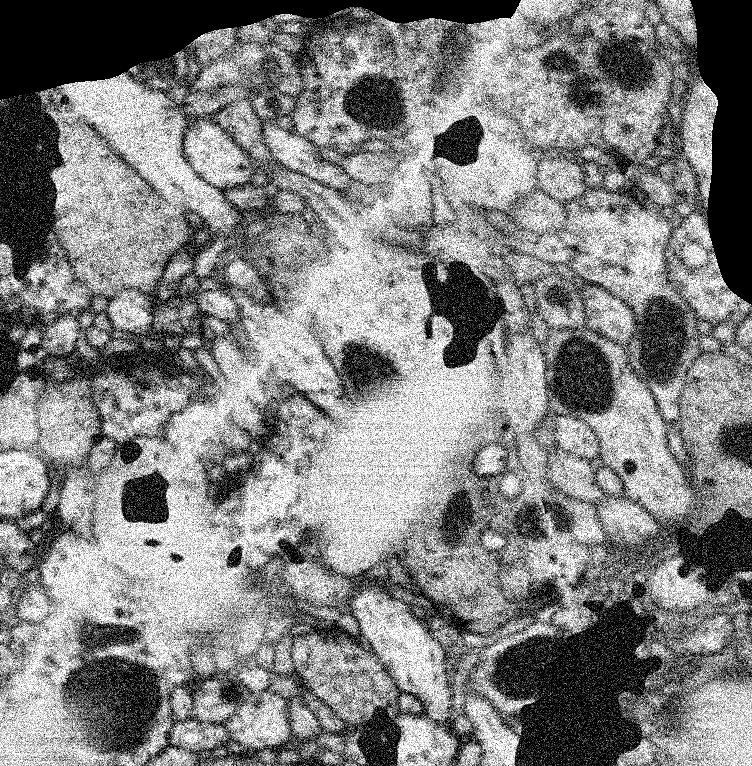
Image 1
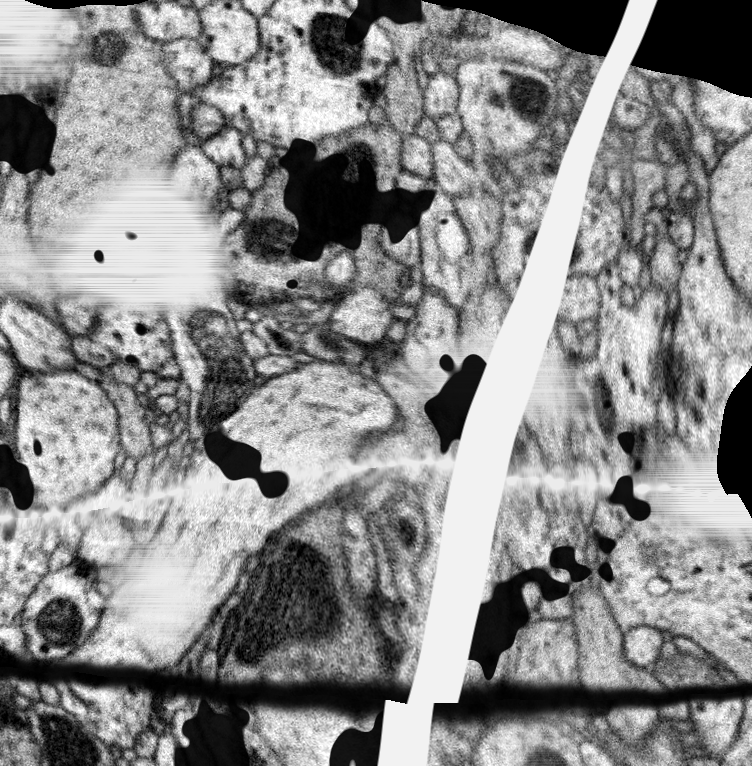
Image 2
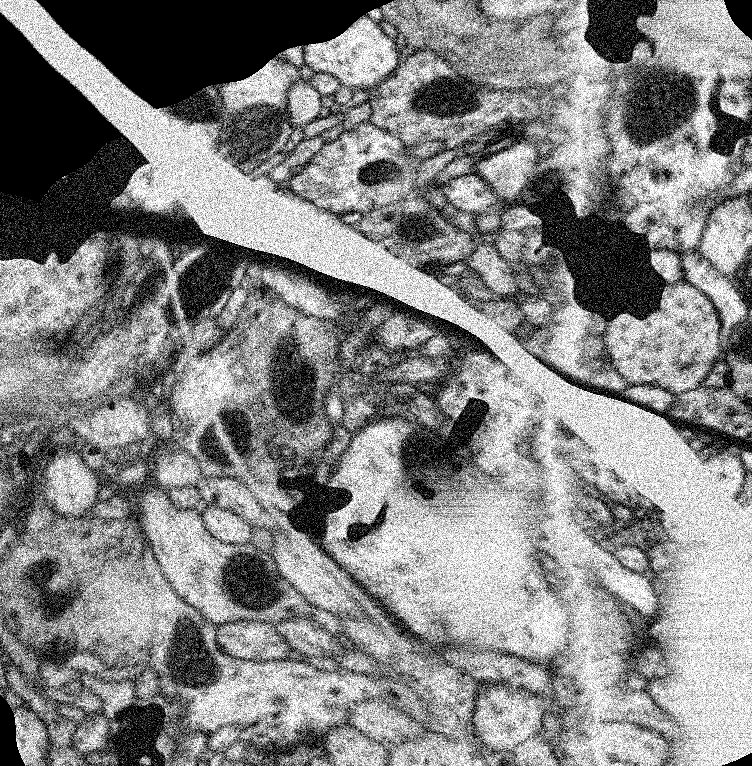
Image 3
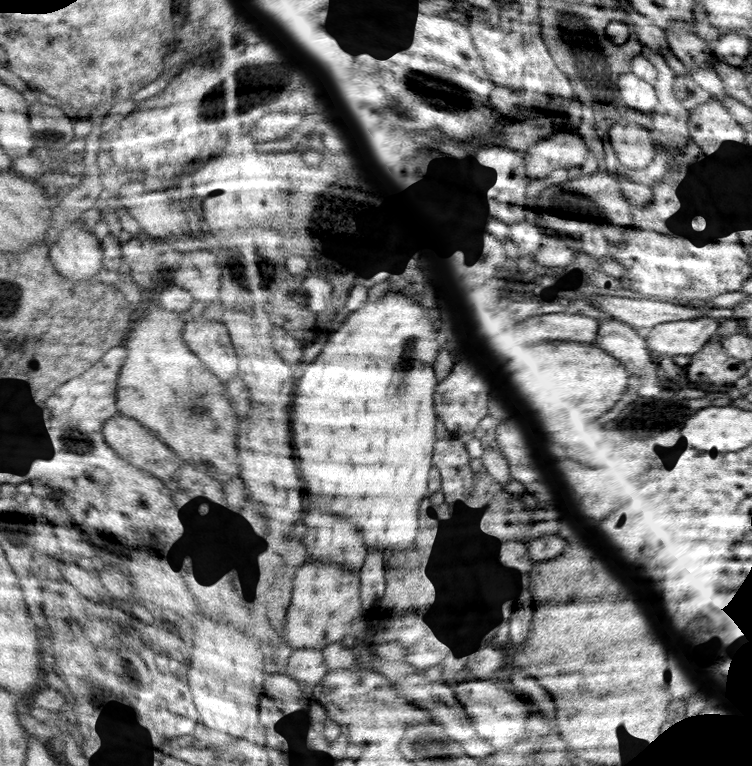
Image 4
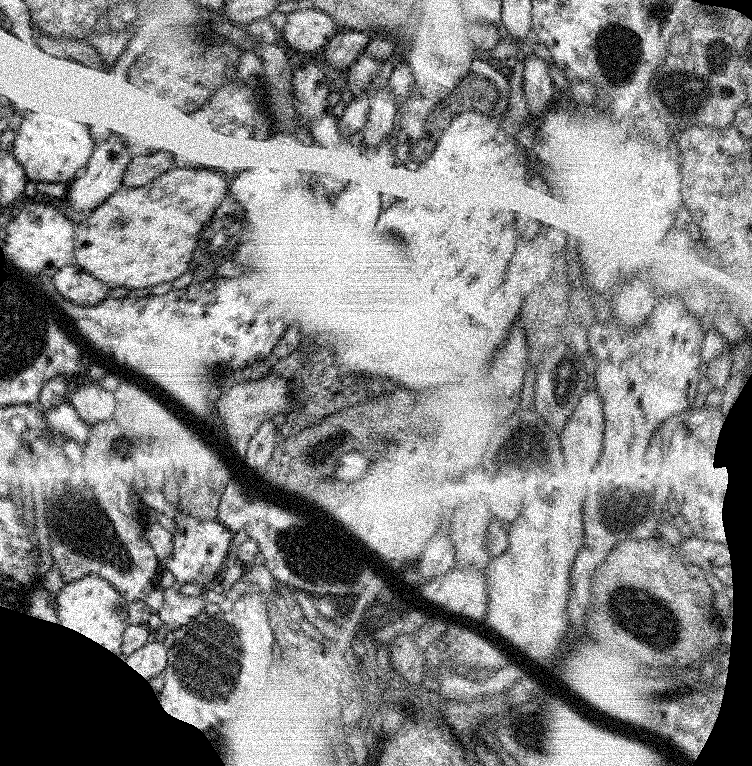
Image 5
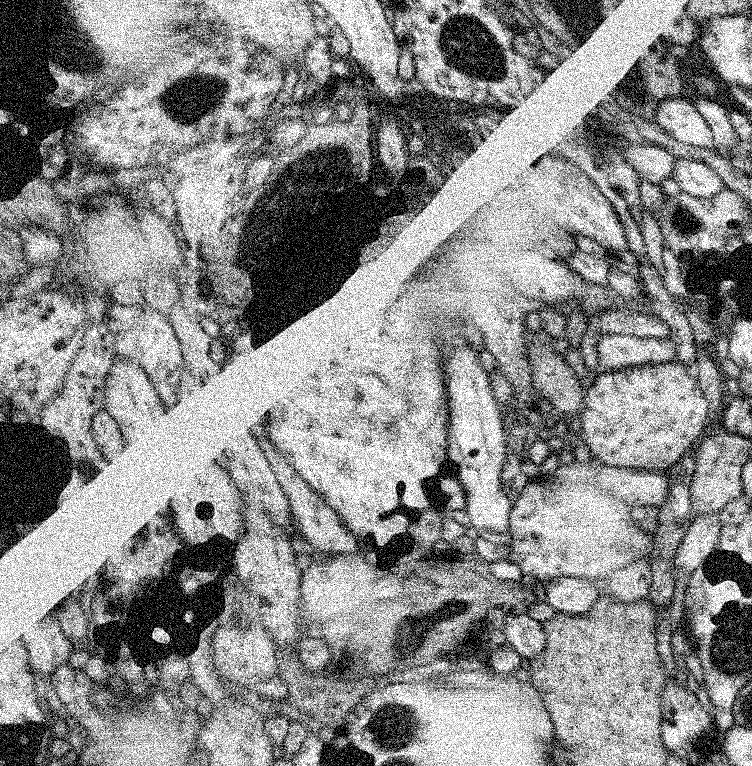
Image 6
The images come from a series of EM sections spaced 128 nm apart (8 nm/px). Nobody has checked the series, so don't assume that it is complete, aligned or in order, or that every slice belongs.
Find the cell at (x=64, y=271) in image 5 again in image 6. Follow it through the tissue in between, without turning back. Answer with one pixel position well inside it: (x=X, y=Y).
(x=617, y=352)

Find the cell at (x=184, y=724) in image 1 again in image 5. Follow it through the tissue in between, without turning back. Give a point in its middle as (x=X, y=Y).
(x=63, y=420)

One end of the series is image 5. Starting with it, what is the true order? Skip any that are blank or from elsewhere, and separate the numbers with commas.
5, 1, 3, 4, 6, 2

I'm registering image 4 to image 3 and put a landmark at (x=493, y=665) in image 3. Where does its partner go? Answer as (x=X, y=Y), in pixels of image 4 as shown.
(x=335, y=566)

